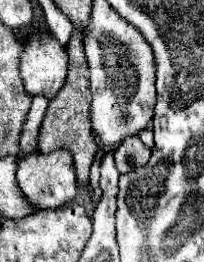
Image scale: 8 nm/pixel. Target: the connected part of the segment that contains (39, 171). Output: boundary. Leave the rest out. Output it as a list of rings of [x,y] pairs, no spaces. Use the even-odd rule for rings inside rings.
[[[57,149],[47,155],[43,153],[33,153],[27,155],[19,161],[17,169],[17,183],[23,191],[25,197],[29,197],[31,203],[39,205],[41,209],[57,209],[67,203],[71,203],[77,197],[77,175],[75,175],[75,165],[73,165],[73,155],[69,151]]]

